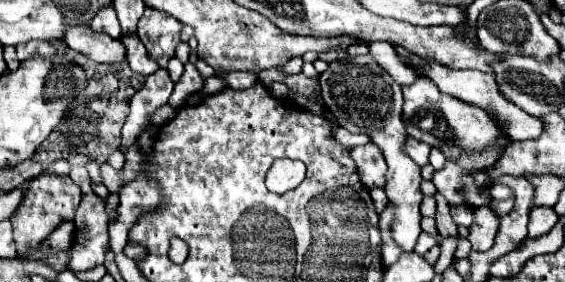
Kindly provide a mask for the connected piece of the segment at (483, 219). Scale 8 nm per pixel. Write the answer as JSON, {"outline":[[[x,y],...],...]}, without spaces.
{"outline":[[[477,207],[475,219],[469,227],[469,241],[473,251],[487,251],[495,243],[495,231],[499,231],[499,215],[489,207]]]}

